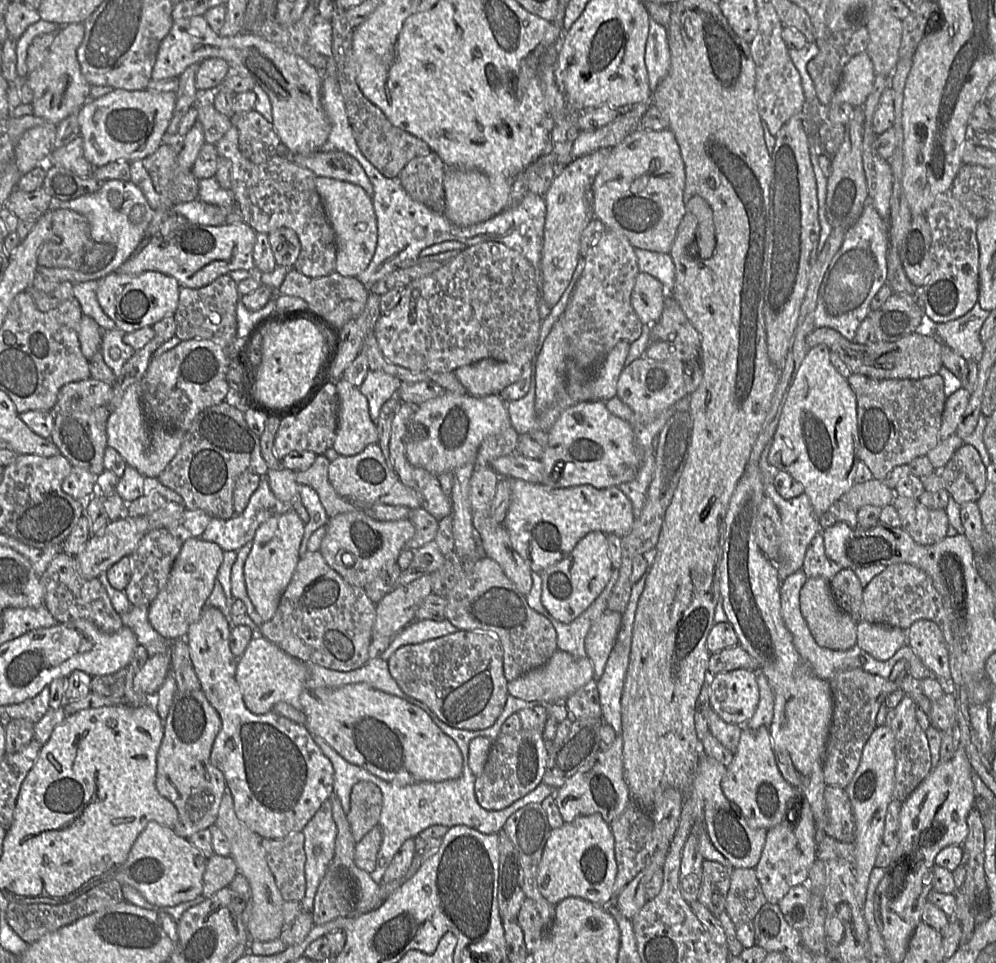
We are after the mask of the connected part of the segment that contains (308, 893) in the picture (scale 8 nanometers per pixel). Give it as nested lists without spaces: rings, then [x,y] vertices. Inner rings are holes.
[[[327,799],[302,830],[306,854],[305,896],[301,910],[311,912],[318,886],[333,861],[337,826],[333,819],[331,799]]]

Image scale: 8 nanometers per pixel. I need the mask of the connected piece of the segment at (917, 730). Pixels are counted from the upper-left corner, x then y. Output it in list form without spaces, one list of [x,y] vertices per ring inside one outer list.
[[[905,696],[897,707],[888,712],[885,720],[885,725],[892,730],[895,736],[895,787],[893,798],[901,804],[933,769],[927,734],[918,724],[916,711],[916,704],[911,698]]]

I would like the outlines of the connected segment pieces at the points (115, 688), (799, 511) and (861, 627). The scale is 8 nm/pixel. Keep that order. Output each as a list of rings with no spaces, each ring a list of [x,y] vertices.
[[[138,645],[130,663],[116,673],[92,677],[90,692],[108,698],[120,698],[123,705],[140,707],[150,697],[133,690],[133,679],[150,658],[146,648]]]
[[[771,443],[767,444],[761,454],[759,461],[759,470],[762,478],[765,496],[769,497],[775,504],[781,517],[780,535],[779,535],[779,555],[774,563],[777,566],[780,582],[783,582],[788,576],[802,569],[807,549],[820,531],[819,521],[811,506],[810,500],[806,494],[799,497],[785,500],[774,487],[774,470],[768,462]]]
[[[858,622],[857,644],[878,661],[887,661],[907,645],[907,630],[884,624]]]

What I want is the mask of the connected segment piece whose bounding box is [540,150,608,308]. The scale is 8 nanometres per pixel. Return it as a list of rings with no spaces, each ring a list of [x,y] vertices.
[[[595,150],[573,159],[557,171],[544,194],[546,215],[540,258],[543,295],[552,308],[568,287],[577,267],[580,237],[589,221],[594,218],[592,187],[596,175],[603,167],[608,150]]]

